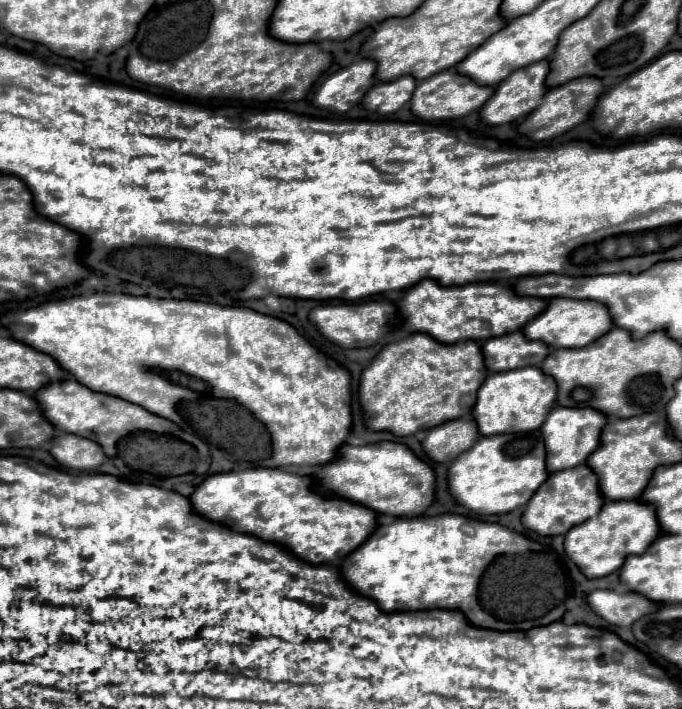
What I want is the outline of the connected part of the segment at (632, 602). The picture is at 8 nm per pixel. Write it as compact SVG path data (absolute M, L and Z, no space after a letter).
M594 590L588 596L588 606L594 614L614 626L632 626L632 622L636 622L640 616L658 608L658 604L640 594L614 590Z

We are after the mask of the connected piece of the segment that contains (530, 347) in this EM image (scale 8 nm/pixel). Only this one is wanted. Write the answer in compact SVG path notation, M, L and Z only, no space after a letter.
M522 332L488 338L482 342L480 350L484 352L484 364L488 364L490 372L540 366L544 356L548 356L548 346L544 342L530 342Z

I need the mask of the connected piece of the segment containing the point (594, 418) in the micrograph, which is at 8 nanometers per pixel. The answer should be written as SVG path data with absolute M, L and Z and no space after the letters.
M554 406L540 426L540 434L544 436L546 446L546 468L548 472L558 472L564 468L574 468L576 464L586 462L586 458L598 448L600 430L604 428L606 418L594 408L562 408Z

